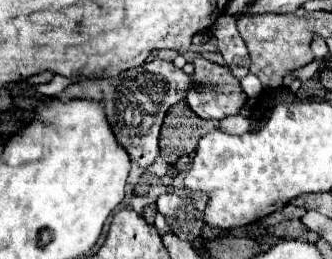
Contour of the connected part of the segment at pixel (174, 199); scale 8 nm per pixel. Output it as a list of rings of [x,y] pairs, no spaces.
[[[177,189],[171,193],[161,193],[157,199],[157,211],[165,217],[171,233],[183,241],[193,241],[199,237],[203,223],[207,195],[201,191]]]

